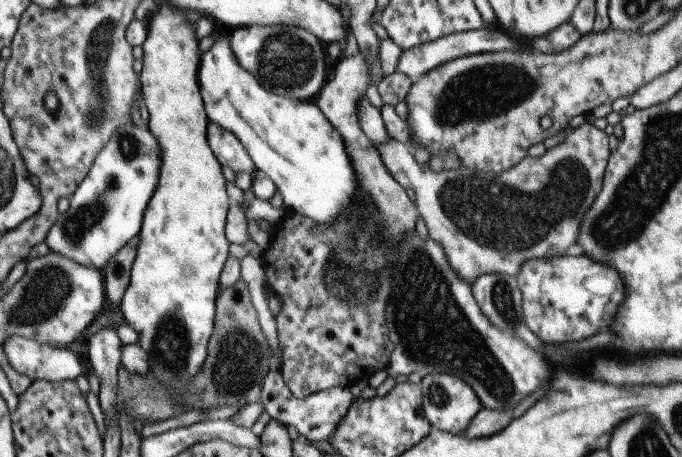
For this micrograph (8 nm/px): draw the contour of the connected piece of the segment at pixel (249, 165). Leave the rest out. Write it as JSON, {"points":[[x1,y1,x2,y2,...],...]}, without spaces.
{"points":[[209,122,207,125,209,147,221,166,228,166,235,173,253,174,256,171,254,163,236,136,216,123]]}

